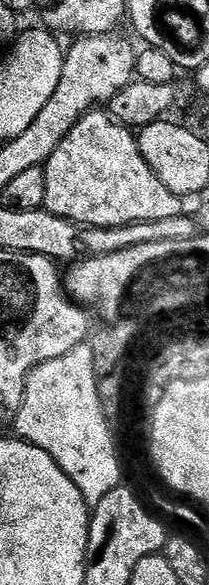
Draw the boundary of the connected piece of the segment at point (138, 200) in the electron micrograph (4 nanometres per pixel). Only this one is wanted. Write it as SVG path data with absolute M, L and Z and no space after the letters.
M92 110L84 114L65 134L61 146L53 150L53 154L43 168L45 174L45 208L62 220L71 220L74 224L82 224L85 228L116 228L126 224L137 224L146 220L177 218L184 215L184 201L167 189L153 174L153 170L139 150L136 133L119 123L110 111Z

